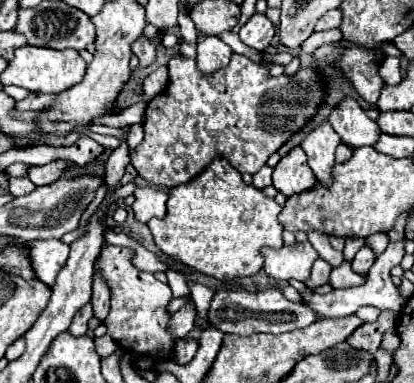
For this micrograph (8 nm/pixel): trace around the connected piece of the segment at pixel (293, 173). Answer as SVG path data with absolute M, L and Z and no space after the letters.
M292 147L274 167L274 175L272 175L274 187L284 193L286 197L294 195L294 193L302 193L308 191L310 187L314 187L316 177L312 175L312 169L306 163L306 155L302 147Z

